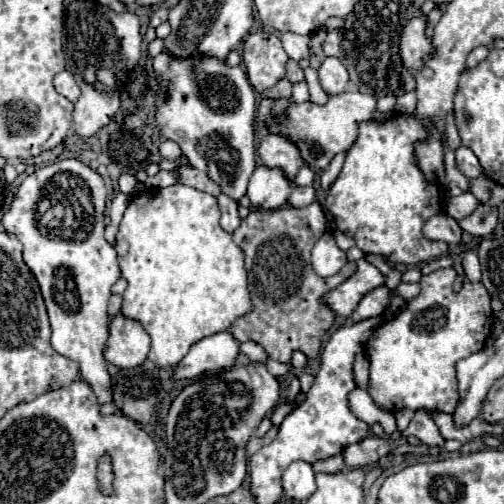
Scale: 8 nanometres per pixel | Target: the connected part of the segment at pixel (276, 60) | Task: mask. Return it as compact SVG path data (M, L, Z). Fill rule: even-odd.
M254 32L244 40L242 62L246 66L248 82L256 92L272 88L278 80L286 78L288 54L276 34Z

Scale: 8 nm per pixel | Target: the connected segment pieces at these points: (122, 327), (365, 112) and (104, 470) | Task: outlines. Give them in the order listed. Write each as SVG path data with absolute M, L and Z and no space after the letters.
M116 314L110 324L110 336L104 348L106 362L118 368L136 368L140 366L150 350L148 334L140 330L138 322Z
M342 92L330 96L326 104L290 102L290 106L284 112L276 112L268 116L264 120L264 126L268 134L286 136L300 150L300 156L312 170L324 170L338 152L350 150L350 146L356 142L358 136L358 124L370 120L374 110L376 110L374 96L364 92Z
M106 456L100 460L98 478L100 478L100 484L102 484L102 488L108 492L108 486L112 484L112 464L110 464L110 458L106 458Z

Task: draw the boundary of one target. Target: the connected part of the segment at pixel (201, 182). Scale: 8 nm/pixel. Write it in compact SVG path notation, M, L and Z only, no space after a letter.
M180 164L180 166L174 166L174 176L180 184L186 184L186 186L192 186L200 192L206 192L206 194L212 194L212 196L218 196L220 194L220 186L216 186L216 182L212 182L208 178L208 174L196 170L194 166L190 164Z

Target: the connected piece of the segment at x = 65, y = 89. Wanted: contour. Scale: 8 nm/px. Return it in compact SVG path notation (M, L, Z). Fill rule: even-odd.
M64 70L64 72L60 72L60 74L54 76L54 88L56 88L62 96L66 96L70 102L76 102L78 96L80 96L80 88L78 88L74 76L72 76L68 70Z

